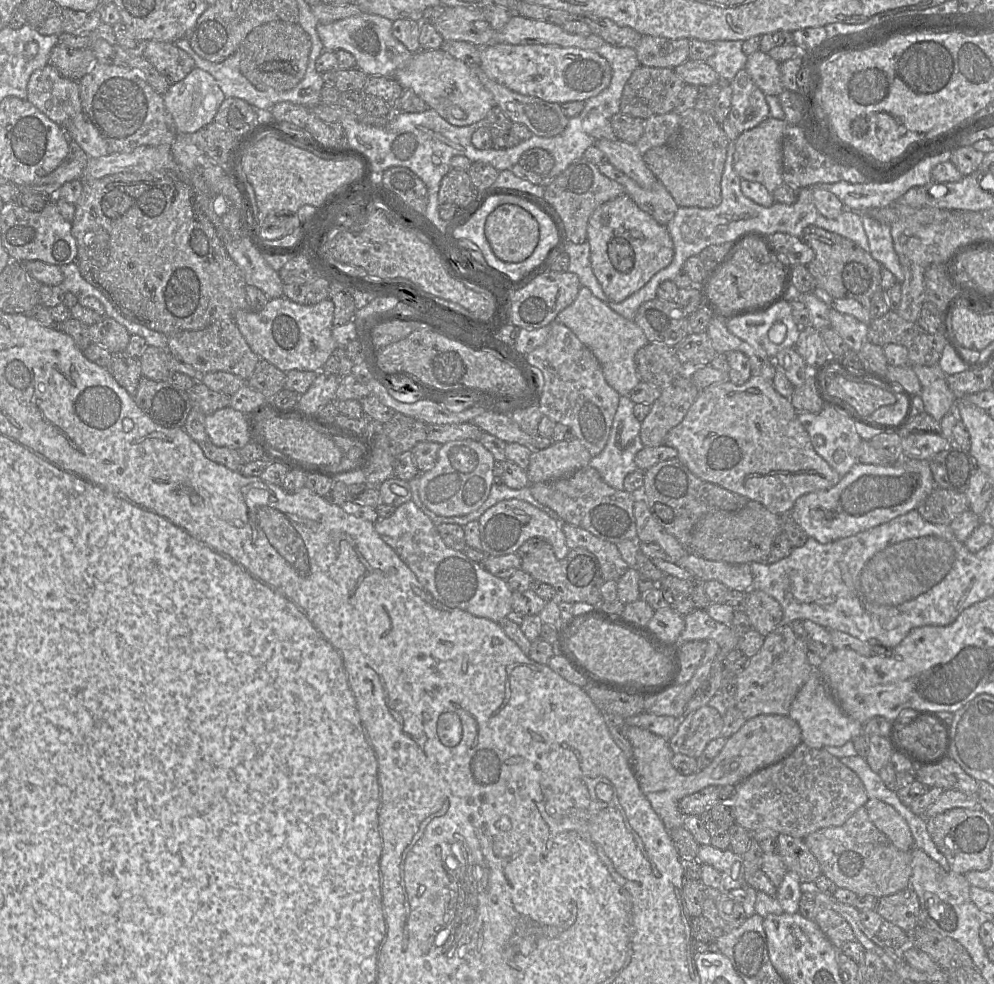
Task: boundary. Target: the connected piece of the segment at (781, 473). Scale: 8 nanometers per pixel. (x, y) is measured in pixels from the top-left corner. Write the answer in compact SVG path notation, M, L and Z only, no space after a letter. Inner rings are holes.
M751 376L742 385L736 385L729 379L724 382L714 383L701 390L694 403L689 408L684 419L665 436L663 444L677 450L677 458L698 478L716 484L728 491L744 496L749 501L756 501L777 515L788 515L795 501L808 493L826 490L836 485L842 478L815 450L810 437L798 419L798 412L792 406L790 399L780 395L771 381L761 376Z

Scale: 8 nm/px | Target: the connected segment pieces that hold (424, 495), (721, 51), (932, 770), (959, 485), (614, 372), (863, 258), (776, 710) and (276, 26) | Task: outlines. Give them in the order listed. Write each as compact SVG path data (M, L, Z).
M465 439L441 444L435 466L419 474L419 495L423 504L440 516L462 516L478 510L494 483L495 458L479 441Z
M743 41L713 42L715 53L705 62L717 73L723 83L731 83L738 71L745 68L748 55L742 50Z
M947 758L933 766L915 768L916 780L927 788L938 787L945 790L958 790L966 794L978 792L978 781L968 775L952 758Z
M954 443L927 461L936 487L961 493L966 492L977 469L969 451Z
M581 286L576 299L562 310L555 320L568 327L591 350L602 368L606 382L620 396L628 396L641 381L634 357L636 352L649 342L643 330L634 321L629 321L614 312L589 288Z
M809 225L801 234L801 240L814 251L814 259L808 270L815 286L837 299L854 299L870 310L874 293L880 286L882 265L857 243L820 227Z
M789 624L779 625L774 631L764 637L760 650L751 658L742 671L736 676L736 708L746 720L758 715L789 715L793 700L802 686L815 670L808 662L805 642L798 637Z
M269 22L252 30L238 47L239 70L260 91L289 91L304 77L311 39L298 23Z

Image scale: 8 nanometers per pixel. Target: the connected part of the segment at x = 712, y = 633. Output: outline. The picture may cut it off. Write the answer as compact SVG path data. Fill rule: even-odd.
M694 609L685 615L684 622L685 627L679 638L681 644L694 640L713 640L731 630L731 625L715 621L702 609Z

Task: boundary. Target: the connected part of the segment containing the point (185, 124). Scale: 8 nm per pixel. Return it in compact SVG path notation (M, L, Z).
M196 67L185 78L171 84L163 94L164 105L172 116L178 134L181 135L191 135L214 122L218 108L225 98L214 77Z

